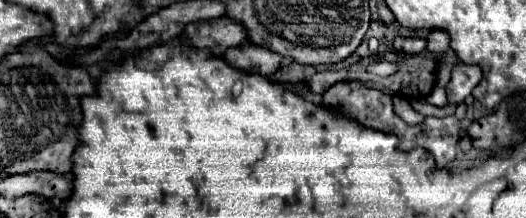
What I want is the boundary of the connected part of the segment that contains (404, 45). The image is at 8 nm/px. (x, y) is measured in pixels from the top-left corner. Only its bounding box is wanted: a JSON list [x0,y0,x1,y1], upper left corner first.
[393,38,425,54]

